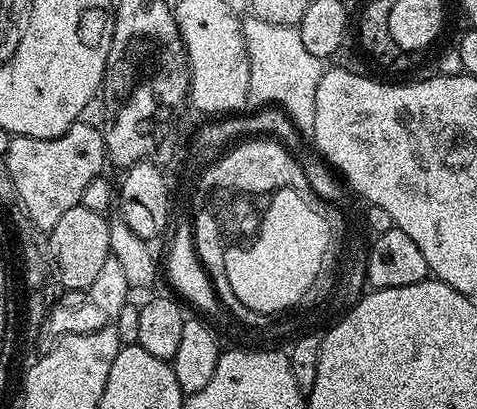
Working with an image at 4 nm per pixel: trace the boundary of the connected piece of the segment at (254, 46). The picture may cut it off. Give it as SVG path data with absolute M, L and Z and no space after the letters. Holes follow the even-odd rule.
M246 17L241 29L245 36L246 53L250 63L250 98L254 102L265 101L261 103L280 107L297 126L298 133L312 134L315 127L315 91L319 87L319 79L323 72L322 62L310 58L309 51L307 47L303 47L303 39L297 34L296 28L275 28L258 17ZM269 41L273 44L273 54L270 57Z

